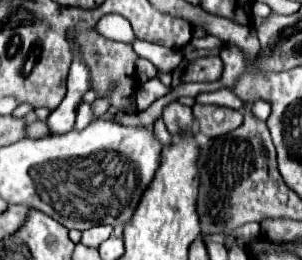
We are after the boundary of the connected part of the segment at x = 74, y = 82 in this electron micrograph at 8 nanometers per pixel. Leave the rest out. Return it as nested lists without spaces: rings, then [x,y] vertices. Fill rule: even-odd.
[[[75,50],[73,64],[71,64],[69,78],[67,78],[67,94],[63,102],[49,114],[49,120],[47,120],[51,134],[65,134],[73,130],[77,108],[81,104],[83,94],[85,92],[81,92],[81,56],[79,56],[79,50]]]

